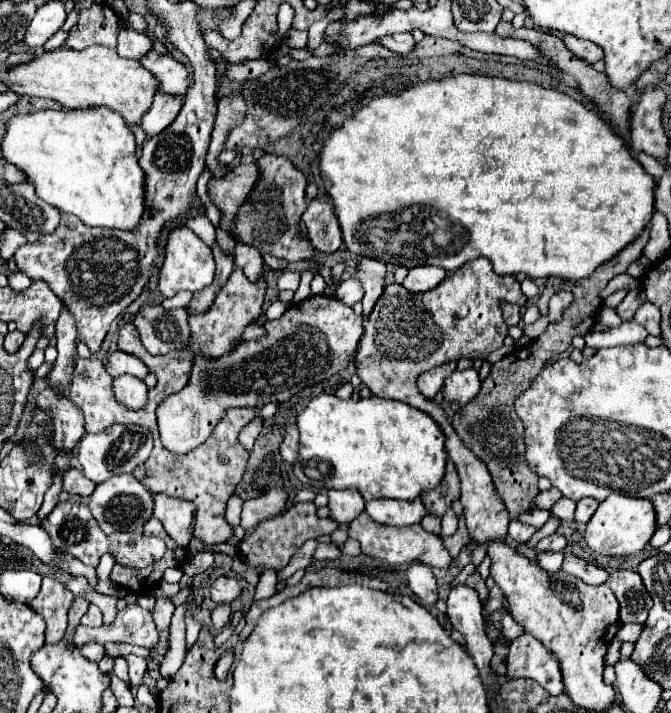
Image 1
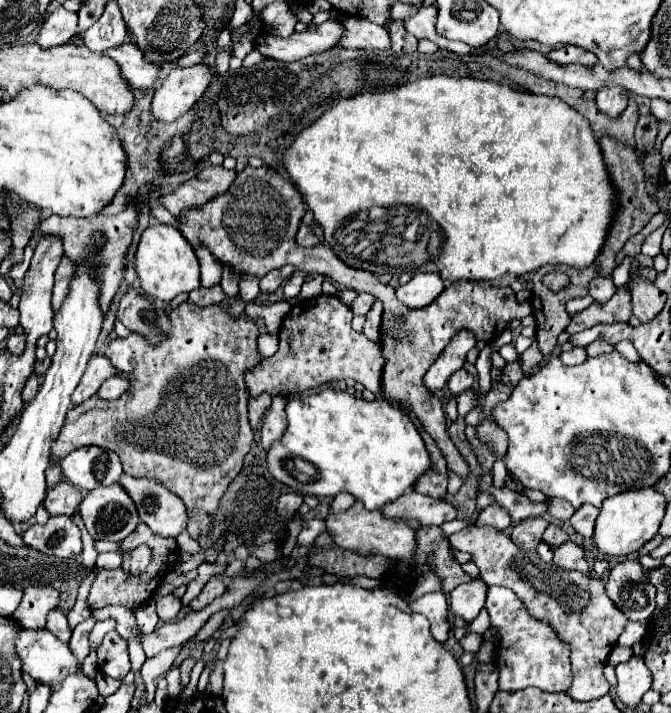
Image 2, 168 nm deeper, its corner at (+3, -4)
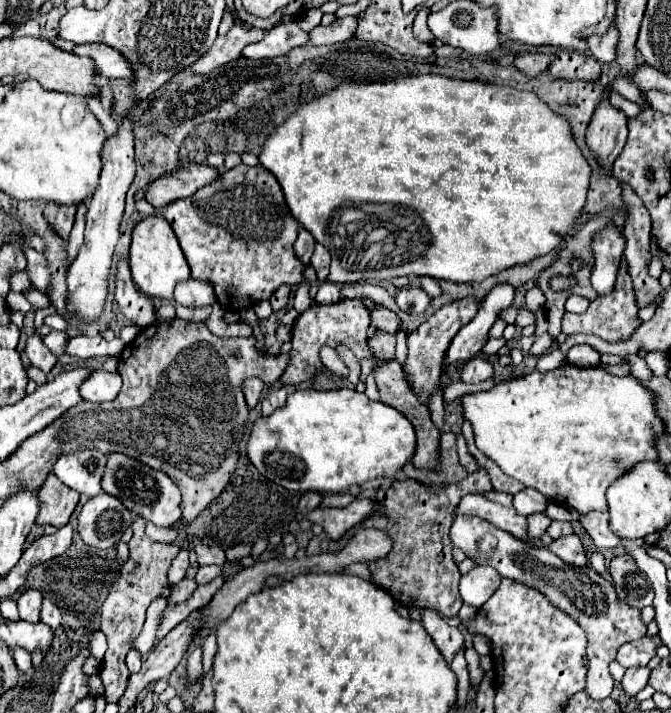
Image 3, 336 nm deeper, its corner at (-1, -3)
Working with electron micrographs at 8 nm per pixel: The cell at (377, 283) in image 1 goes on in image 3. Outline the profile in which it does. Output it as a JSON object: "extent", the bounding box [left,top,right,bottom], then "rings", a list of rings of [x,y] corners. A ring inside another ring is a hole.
{"extent":[369,330,395,360],"rings":[[[375,330],[375,336],[369,338],[369,346],[373,350],[373,354],[379,356],[379,360],[391,360],[395,354],[395,334],[383,332],[383,330]]]}

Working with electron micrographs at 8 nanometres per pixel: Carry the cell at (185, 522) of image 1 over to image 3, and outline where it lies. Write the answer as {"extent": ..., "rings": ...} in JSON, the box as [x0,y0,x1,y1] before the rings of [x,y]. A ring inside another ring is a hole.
{"extent":[103,454,181,526],"rings":[[[123,454],[107,456],[107,472],[103,478],[103,490],[121,498],[121,502],[133,514],[147,518],[155,526],[173,526],[181,520],[181,508],[179,508],[181,492],[175,486],[175,482],[171,482],[165,472],[153,470],[133,458],[123,458]]]}

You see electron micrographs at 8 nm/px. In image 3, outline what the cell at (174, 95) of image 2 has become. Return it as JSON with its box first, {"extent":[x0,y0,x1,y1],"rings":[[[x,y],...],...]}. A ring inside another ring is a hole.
{"extent":[191,24,263,76],"rings":[[[233,24],[233,28],[225,36],[219,36],[215,46],[211,46],[209,52],[205,52],[191,66],[191,70],[193,70],[195,76],[205,76],[205,74],[209,74],[211,70],[215,70],[219,66],[241,58],[243,48],[251,42],[261,40],[261,38],[263,38],[263,30],[245,30],[239,24]]]}

